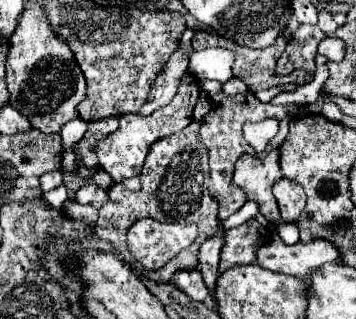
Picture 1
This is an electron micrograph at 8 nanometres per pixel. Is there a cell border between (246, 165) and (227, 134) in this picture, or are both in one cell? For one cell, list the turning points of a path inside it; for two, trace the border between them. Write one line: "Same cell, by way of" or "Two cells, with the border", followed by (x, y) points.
Two cells, with the border (246, 201), (245, 193), (242, 193), (242, 190), (232, 183), (232, 177), (237, 160), (241, 156), (254, 154)

